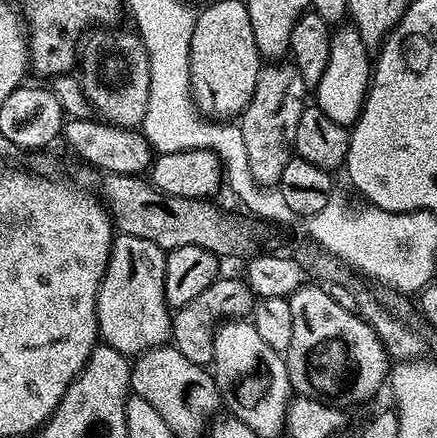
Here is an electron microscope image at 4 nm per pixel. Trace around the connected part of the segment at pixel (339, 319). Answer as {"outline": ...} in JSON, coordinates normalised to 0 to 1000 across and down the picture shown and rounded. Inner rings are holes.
{"outline":[[[712,651],[686,655],[657,680],[664,696],[668,749],[654,826],[668,890],[680,904],[698,911],[725,911],[732,920],[755,920],[780,934],[796,934],[803,920],[838,918],[876,874],[881,881],[892,856],[892,822],[874,779],[835,728],[826,728],[812,708],[794,699],[787,703],[760,676],[767,671],[757,662],[732,651],[714,653],[723,655],[712,655]]]}

